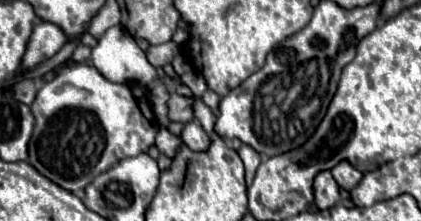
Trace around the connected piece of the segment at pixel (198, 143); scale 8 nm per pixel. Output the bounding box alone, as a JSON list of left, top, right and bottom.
[182,123,210,153]

